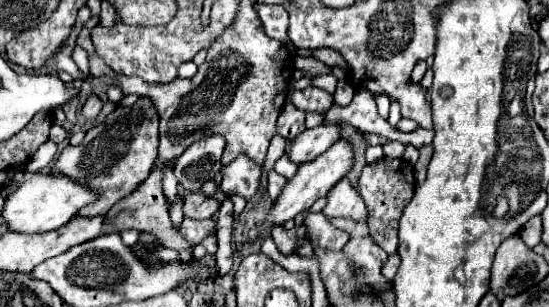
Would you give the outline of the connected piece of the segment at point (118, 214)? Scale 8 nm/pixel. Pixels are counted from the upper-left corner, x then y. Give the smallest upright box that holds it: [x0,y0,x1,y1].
[109,161,191,251]

